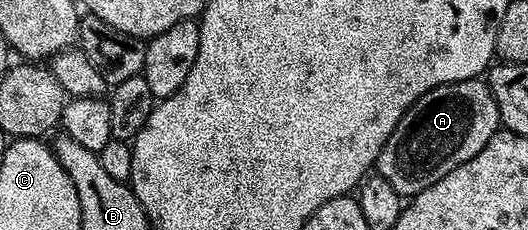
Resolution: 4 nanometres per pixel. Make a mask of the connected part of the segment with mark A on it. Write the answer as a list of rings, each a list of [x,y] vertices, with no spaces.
[[[472,78],[443,84],[415,100],[403,120],[399,120],[377,158],[376,173],[397,194],[418,194],[423,188],[431,188],[435,180],[443,180],[459,164],[474,158],[500,126],[499,108],[489,91],[488,81]]]

